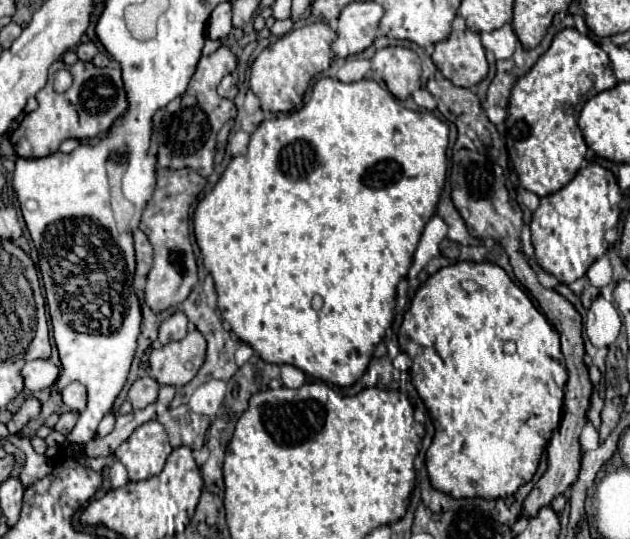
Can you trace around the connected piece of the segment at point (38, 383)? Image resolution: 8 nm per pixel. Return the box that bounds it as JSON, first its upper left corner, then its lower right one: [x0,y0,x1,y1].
[21,359,59,391]

